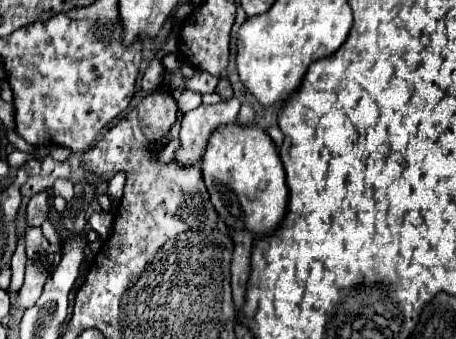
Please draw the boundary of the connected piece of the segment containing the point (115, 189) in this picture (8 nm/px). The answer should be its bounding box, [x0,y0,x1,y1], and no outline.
[107,172,125,210]

